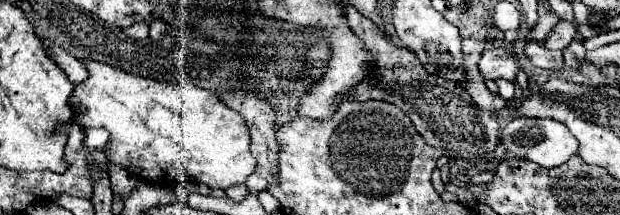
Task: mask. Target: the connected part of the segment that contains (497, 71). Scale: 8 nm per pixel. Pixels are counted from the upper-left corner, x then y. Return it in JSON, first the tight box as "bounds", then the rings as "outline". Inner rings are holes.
{"bounds":[479,45,521,79],"outline":[[[507,45],[487,49],[479,61],[479,71],[487,79],[497,79],[497,77],[515,79],[519,75],[519,69],[521,69],[521,61],[515,53],[507,51]]]}

